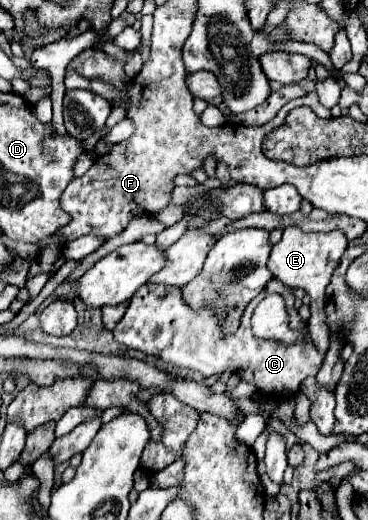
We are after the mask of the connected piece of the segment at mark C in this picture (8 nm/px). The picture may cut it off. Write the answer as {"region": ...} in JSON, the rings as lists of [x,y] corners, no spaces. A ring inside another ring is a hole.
{"region":[[[272,278],[266,284],[266,290],[262,290],[244,310],[240,328],[232,336],[222,336],[220,330],[216,330],[218,324],[214,320],[214,314],[206,310],[194,312],[190,306],[184,304],[180,298],[180,288],[172,286],[158,286],[158,284],[144,284],[136,294],[130,298],[130,304],[126,308],[126,314],[122,316],[122,322],[116,324],[112,330],[118,344],[124,344],[128,348],[140,350],[144,354],[152,354],[162,358],[168,364],[184,364],[180,368],[190,368],[204,372],[204,376],[222,374],[224,370],[232,368],[236,374],[242,376],[242,380],[256,384],[256,388],[266,396],[294,396],[300,390],[300,384],[308,376],[316,376],[324,356],[316,350],[311,338],[308,338],[307,322],[300,318],[298,310],[294,308],[294,294],[292,288],[284,286],[280,280]],[[268,294],[280,294],[286,300],[286,310],[290,316],[290,328],[302,330],[304,336],[296,340],[294,344],[284,344],[278,340],[264,340],[254,338],[250,330],[250,316],[254,308],[262,302]]]}

